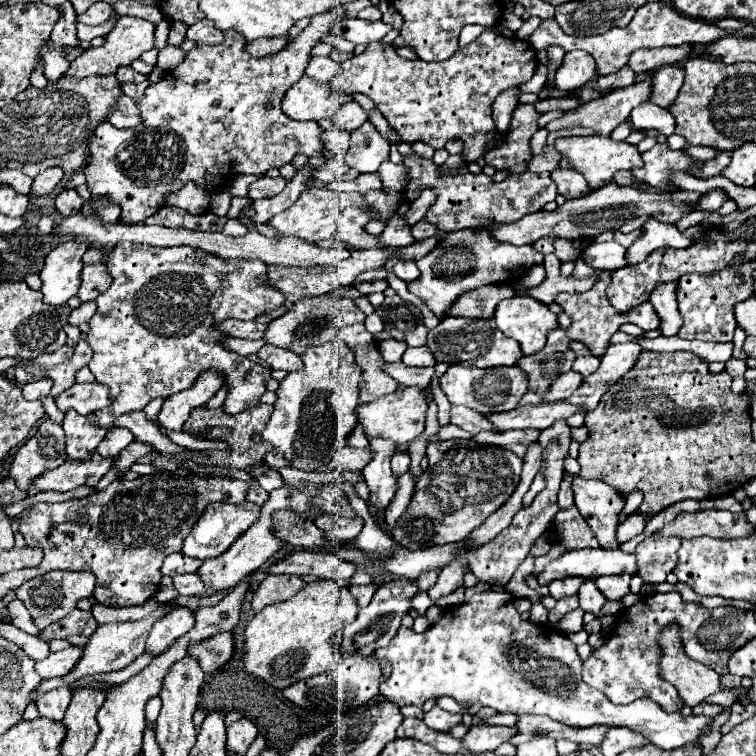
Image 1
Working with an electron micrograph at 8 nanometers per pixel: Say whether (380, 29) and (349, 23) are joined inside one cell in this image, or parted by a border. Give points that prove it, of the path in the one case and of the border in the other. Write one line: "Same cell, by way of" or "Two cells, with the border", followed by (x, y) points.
Same cell, by way of (365, 31)

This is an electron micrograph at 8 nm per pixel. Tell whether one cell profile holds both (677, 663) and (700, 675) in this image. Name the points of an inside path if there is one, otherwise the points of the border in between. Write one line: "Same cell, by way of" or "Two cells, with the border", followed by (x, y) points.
Same cell, by way of (698, 678)

